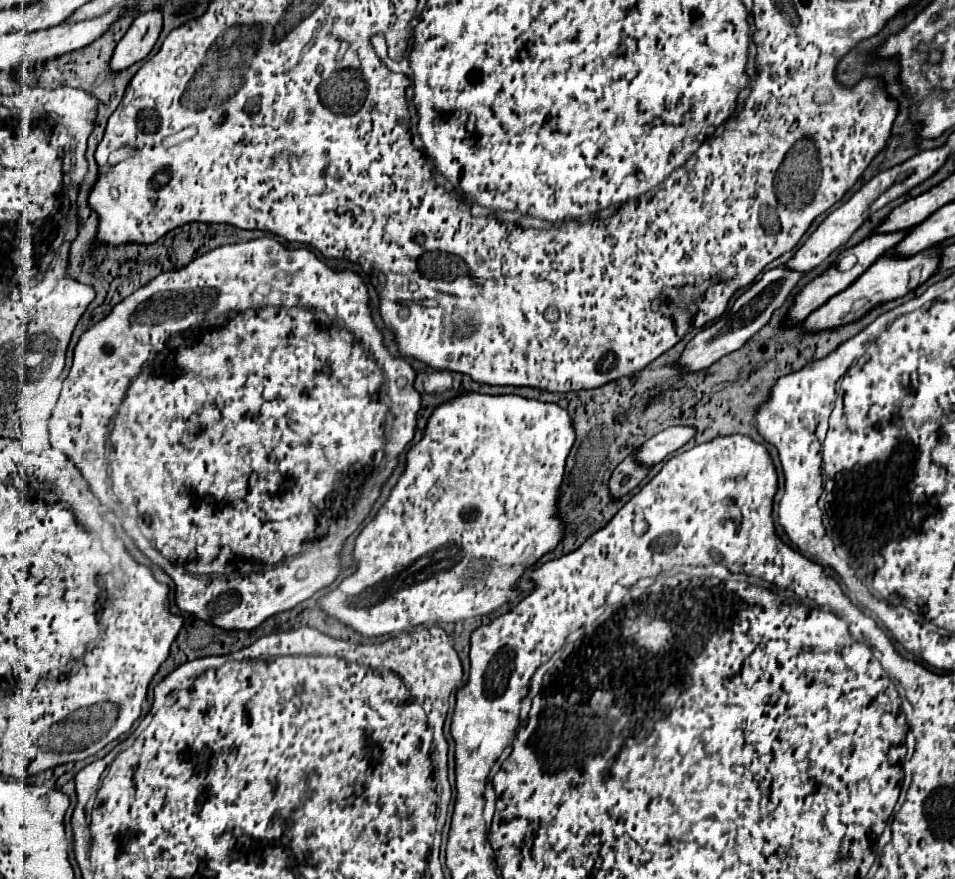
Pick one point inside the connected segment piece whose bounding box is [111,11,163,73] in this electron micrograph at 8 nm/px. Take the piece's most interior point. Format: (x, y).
(139, 40)

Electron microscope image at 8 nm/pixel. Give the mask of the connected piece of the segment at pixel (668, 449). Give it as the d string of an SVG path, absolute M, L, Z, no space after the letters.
M669 427L661 433L657 433L655 437L651 437L649 441L645 441L637 449L637 453L635 453L637 463L641 463L645 467L653 467L653 465L661 463L665 457L669 457L671 453L675 453L679 447L683 447L691 437L693 437L691 427Z

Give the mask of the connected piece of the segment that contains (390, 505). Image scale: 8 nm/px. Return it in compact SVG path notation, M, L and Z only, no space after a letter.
M465 393L457 399L451 399L439 405L427 421L423 439L417 445L413 445L411 451L407 453L405 473L399 477L387 503L378 511L375 519L366 524L357 536L355 541L357 571L349 575L349 579L343 579L337 591L331 591L319 601L325 613L329 613L331 617L337 617L341 623L353 627L365 637L377 637L387 633L411 631L413 627L421 623L453 623L453 621L463 621L469 617L483 617L491 613L493 609L497 609L499 605L507 603L511 597L515 597L517 593L513 591L513 587L517 579L521 577L521 573L527 567L535 565L537 559L543 557L547 551L555 549L555 545L563 537L563 523L557 517L557 493L559 493L563 471L565 471L565 459L575 441L575 435L573 435L569 413L561 407L549 407L549 405L553 403L541 403L541 401L525 399L519 395L481 395L481 393Z

